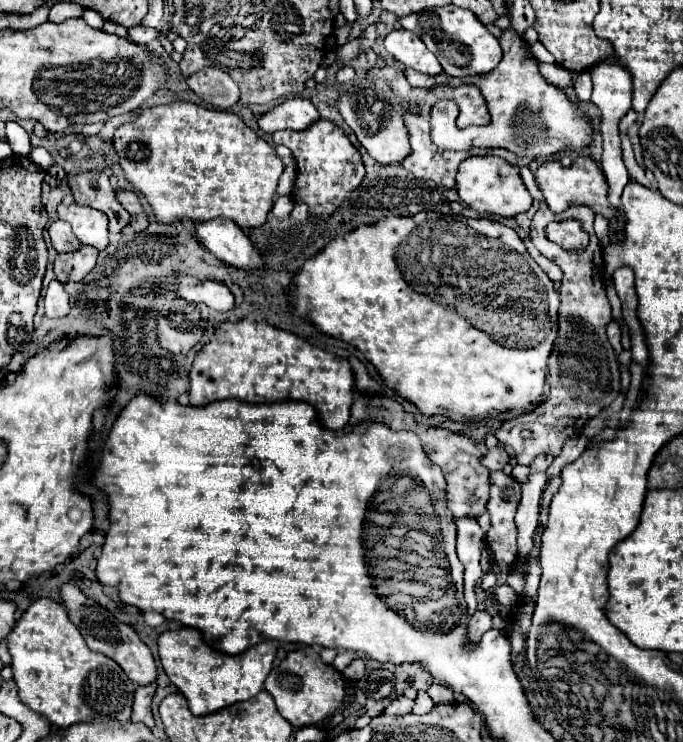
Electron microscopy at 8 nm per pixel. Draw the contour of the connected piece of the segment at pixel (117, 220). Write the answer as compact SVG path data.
M104 170L102 172L76 174L76 176L70 174L68 184L72 188L76 204L102 210L108 216L108 220L110 220L108 228L112 234L120 232L130 222L130 214L114 198L116 188L112 184L112 174L108 174Z

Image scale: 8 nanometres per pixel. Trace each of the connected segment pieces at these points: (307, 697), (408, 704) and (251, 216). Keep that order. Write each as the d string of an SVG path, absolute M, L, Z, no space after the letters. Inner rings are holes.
M294 650L286 656L286 660L270 672L270 676L264 682L264 688L274 696L278 712L294 726L316 726L330 718L330 714L344 702L344 676L336 670L336 680L332 672L326 672L328 668L318 662L310 652Z
M398 696L396 700L392 700L386 708L384 708L384 714L394 714L394 716L404 716L408 712L412 712L412 706L414 706L414 700L408 700L406 696Z
M184 100L148 108L132 122L122 124L114 134L114 150L126 180L146 196L156 220L162 224L174 224L178 220L208 222L214 218L230 218L240 228L258 228L266 222L274 204L276 184L284 170L274 148L264 138L258 138L238 114L210 110Z

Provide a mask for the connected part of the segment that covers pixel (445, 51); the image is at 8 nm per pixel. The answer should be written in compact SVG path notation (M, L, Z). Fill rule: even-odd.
M454 4L404 16L400 18L400 24L402 28L412 30L428 46L428 50L442 64L444 72L450 76L470 76L490 72L502 60L502 48L498 44L498 38L492 36L488 28L476 16L472 16L470 10L458 8Z

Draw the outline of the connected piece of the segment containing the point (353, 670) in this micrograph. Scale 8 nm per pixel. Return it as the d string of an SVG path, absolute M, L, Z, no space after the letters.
M358 658L358 660L354 660L342 674L344 674L346 678L350 678L350 680L360 680L360 678L366 674L366 666L364 666L364 662Z

